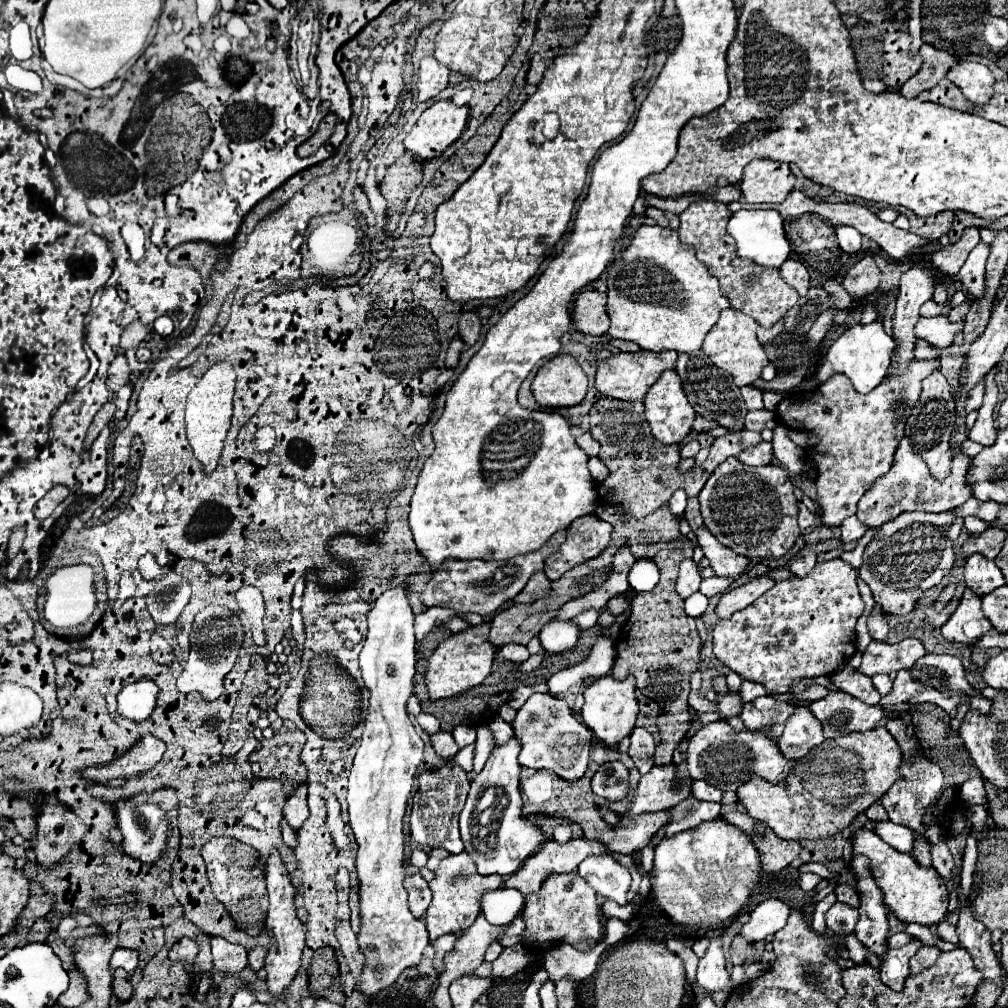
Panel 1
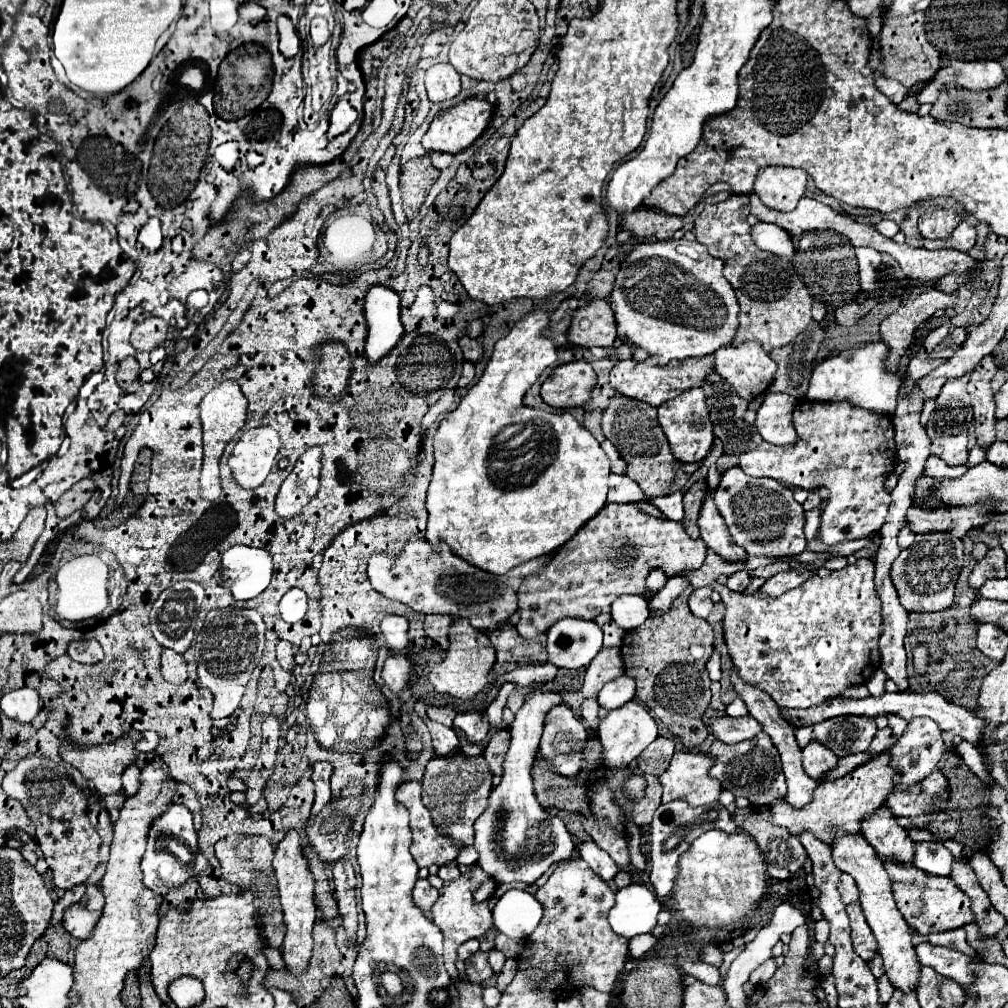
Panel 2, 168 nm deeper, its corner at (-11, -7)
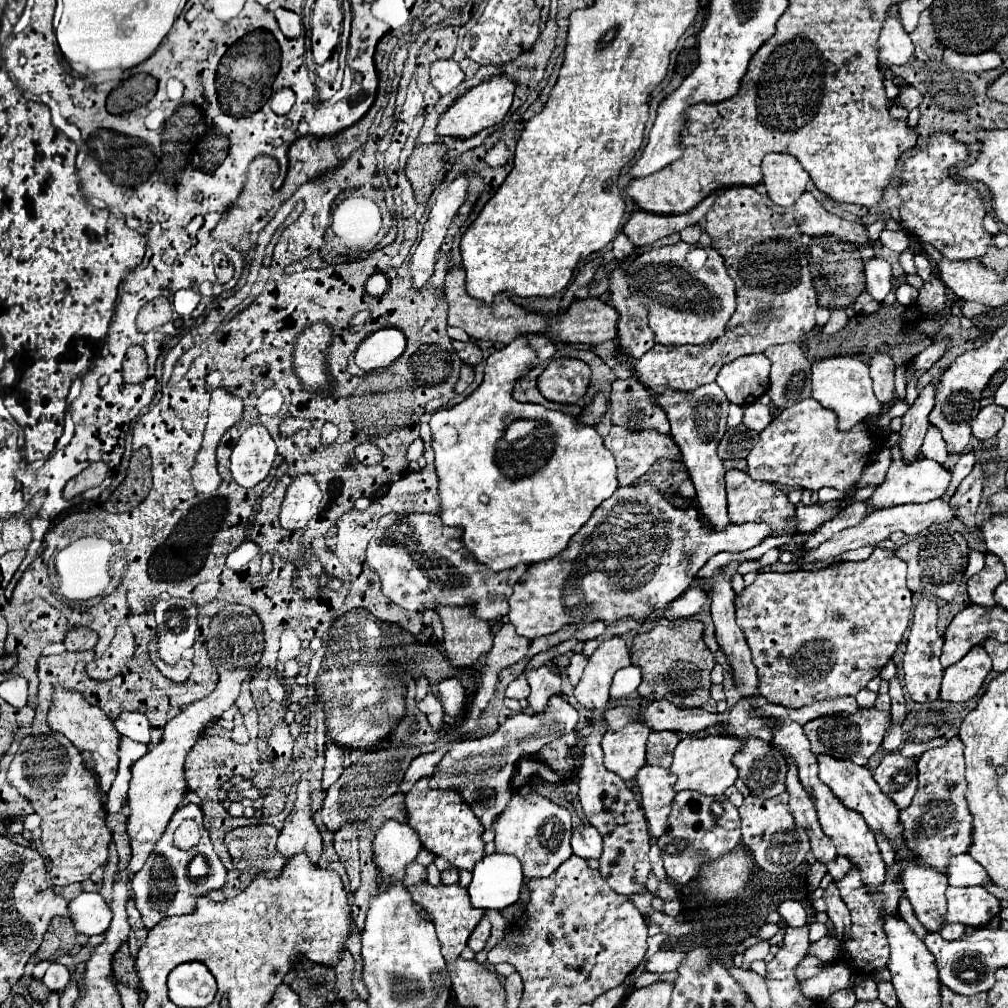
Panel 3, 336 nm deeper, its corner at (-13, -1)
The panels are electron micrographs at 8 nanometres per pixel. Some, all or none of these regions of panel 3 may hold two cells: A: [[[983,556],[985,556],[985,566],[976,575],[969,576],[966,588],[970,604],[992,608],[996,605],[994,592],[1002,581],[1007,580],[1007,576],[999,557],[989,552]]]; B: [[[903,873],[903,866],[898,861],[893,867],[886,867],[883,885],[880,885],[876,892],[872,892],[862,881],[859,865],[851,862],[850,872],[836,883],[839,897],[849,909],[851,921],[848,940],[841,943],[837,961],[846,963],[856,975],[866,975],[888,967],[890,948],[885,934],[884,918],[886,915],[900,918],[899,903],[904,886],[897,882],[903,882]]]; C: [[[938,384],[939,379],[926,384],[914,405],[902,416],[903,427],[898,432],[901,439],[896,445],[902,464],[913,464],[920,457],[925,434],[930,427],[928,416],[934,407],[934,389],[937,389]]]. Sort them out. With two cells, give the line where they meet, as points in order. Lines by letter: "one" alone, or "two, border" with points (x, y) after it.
A: one
B: one
C: one

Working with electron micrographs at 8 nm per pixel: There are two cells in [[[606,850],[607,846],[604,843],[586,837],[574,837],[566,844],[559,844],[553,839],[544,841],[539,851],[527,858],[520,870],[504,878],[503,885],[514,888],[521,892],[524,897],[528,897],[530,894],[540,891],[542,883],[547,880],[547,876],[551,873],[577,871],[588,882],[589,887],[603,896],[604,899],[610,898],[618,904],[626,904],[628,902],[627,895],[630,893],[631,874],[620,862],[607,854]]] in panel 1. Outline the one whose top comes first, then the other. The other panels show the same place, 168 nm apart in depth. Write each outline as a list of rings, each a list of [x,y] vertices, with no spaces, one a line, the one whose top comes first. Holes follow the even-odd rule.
[[[574,837],[569,842],[559,844],[557,841],[550,839],[544,841],[539,851],[534,855],[527,858],[524,866],[514,872],[511,876],[505,877],[503,885],[508,888],[514,888],[521,892],[524,897],[528,897],[532,893],[540,891],[540,887],[544,880],[547,880],[547,876],[551,873],[568,873],[577,871],[580,862],[585,860],[588,856],[599,855],[606,853],[607,846],[599,842],[599,840],[590,840],[586,837]]]
[[[610,854],[588,856],[580,862],[577,872],[588,882],[589,887],[604,899],[610,898],[618,904],[628,902],[631,874]]]

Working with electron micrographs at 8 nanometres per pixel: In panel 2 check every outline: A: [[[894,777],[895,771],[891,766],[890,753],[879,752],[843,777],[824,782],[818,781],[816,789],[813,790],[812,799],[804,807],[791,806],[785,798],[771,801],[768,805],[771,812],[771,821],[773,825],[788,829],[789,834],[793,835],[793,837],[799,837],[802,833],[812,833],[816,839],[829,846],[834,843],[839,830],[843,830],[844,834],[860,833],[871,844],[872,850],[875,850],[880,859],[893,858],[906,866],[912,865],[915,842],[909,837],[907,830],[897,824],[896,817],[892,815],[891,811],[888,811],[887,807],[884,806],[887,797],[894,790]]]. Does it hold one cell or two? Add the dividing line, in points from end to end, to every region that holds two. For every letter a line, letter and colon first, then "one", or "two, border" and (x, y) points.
A: two, border (883, 806), (881, 805), (862, 820), (860, 832)

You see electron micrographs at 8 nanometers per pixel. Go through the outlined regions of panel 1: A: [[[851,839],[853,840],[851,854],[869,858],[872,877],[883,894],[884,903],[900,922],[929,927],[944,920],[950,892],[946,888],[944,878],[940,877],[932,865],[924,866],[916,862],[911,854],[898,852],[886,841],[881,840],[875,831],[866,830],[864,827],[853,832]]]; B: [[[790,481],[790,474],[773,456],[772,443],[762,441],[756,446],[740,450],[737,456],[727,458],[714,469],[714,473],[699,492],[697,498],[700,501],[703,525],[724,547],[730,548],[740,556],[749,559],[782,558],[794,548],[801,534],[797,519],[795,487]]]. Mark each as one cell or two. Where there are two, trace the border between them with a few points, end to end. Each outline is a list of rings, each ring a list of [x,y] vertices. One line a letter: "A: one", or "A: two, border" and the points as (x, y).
A: one
B: two, border (735, 458), (747, 465), (756, 466), (775, 462)

